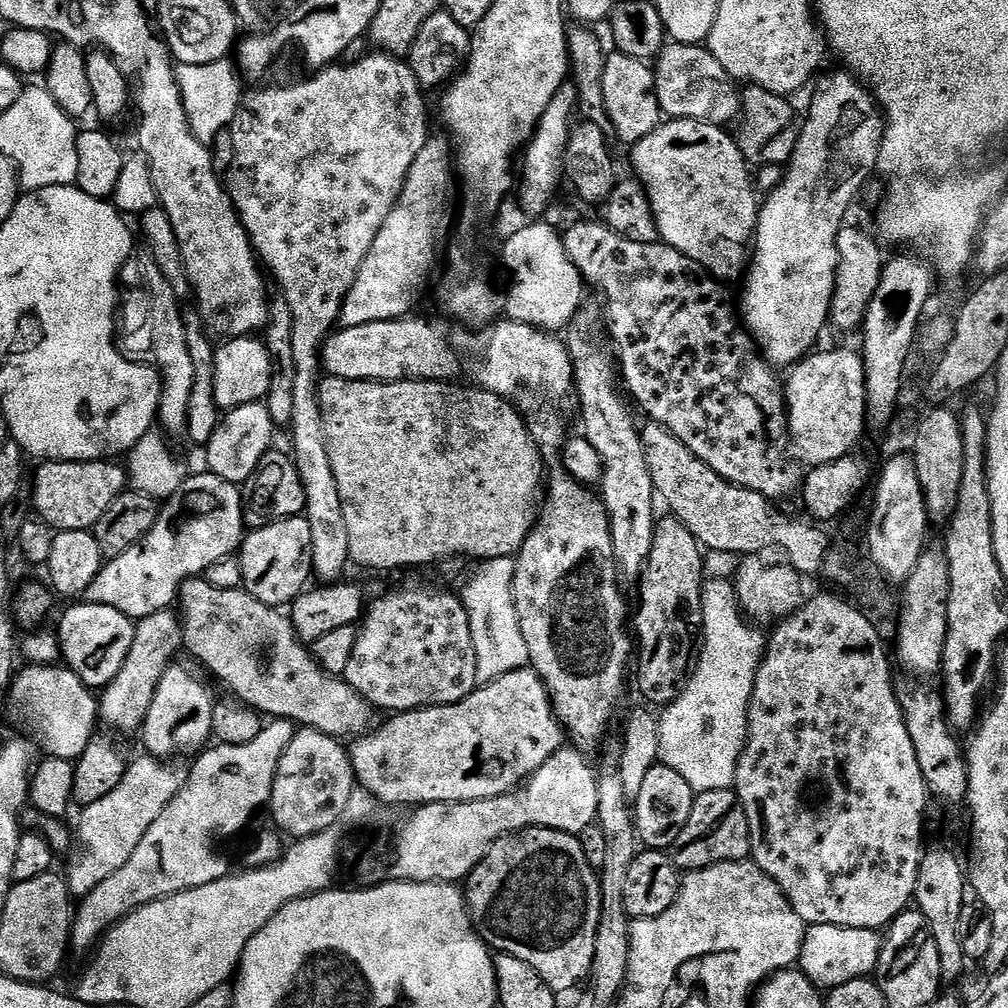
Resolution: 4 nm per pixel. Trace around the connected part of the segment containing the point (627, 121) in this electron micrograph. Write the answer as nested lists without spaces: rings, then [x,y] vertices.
[[[613,51],[605,59],[600,86],[611,131],[616,131],[617,138],[625,146],[634,145],[646,138],[646,134],[650,134],[662,123],[662,113],[655,96],[655,74],[645,61]]]

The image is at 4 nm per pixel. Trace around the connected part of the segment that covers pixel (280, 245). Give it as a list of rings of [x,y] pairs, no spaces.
[[[376,54],[378,56],[364,56],[361,58],[357,64],[344,64],[341,63],[339,66],[329,66],[326,68],[319,69],[315,74],[309,75],[312,76],[309,80],[304,80],[301,84],[292,84],[289,88],[280,88],[275,92],[272,88],[264,88],[261,92],[252,92],[243,97],[240,102],[240,108],[237,110],[236,117],[233,118],[230,125],[230,133],[232,132],[232,165],[228,168],[228,180],[226,176],[226,187],[228,189],[228,197],[232,200],[232,204],[236,207],[236,213],[240,215],[240,224],[248,231],[248,238],[252,242],[252,247],[258,257],[259,263],[263,265],[265,269],[270,273],[272,271],[272,276],[276,279],[276,284],[280,287],[278,290],[279,295],[283,297],[286,303],[288,303],[290,314],[293,318],[293,348],[294,348],[294,382],[293,382],[293,394],[292,394],[292,418],[291,422],[288,425],[290,431],[292,431],[292,450],[290,449],[290,457],[293,463],[295,464],[298,472],[299,478],[301,478],[302,486],[305,490],[305,508],[304,512],[307,515],[308,521],[310,522],[310,542],[312,543],[312,571],[317,577],[321,576],[321,581],[324,582],[336,582],[341,579],[340,576],[344,572],[344,567],[349,567],[350,561],[348,558],[348,539],[346,538],[346,518],[342,518],[342,504],[340,502],[340,495],[338,494],[338,482],[334,482],[334,470],[330,470],[330,454],[326,450],[324,445],[324,427],[322,426],[321,420],[321,410],[319,404],[319,395],[318,395],[318,381],[322,376],[322,349],[324,346],[324,341],[328,339],[330,333],[337,327],[336,319],[340,316],[340,311],[344,308],[344,303],[348,300],[348,291],[355,289],[357,287],[359,278],[360,278],[360,267],[362,266],[363,260],[366,258],[366,254],[370,250],[370,246],[374,246],[374,238],[378,238],[378,230],[382,230],[382,222],[386,222],[386,218],[390,214],[390,210],[398,202],[398,198],[402,194],[402,186],[406,182],[406,174],[410,174],[410,166],[414,166],[414,158],[418,154],[422,154],[422,146],[426,146],[430,135],[430,129],[428,129],[428,108],[424,105],[424,96],[425,93],[420,87],[420,83],[414,78],[412,69],[408,67],[407,63],[403,59],[397,58],[395,55],[387,54]]]

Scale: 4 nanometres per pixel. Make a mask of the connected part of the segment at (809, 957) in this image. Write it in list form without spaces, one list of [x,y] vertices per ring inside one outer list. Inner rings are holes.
[[[813,924],[805,933],[803,950],[798,961],[800,970],[812,984],[822,990],[831,990],[848,981],[865,979],[876,969],[883,941],[877,929]]]

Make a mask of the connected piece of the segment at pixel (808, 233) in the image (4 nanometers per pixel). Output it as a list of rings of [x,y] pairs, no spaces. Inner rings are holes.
[[[851,74],[843,75],[821,75],[815,81],[817,84],[808,104],[808,117],[805,120],[803,117],[799,125],[796,149],[786,165],[783,180],[758,208],[754,247],[743,281],[743,323],[763,359],[777,369],[787,369],[798,363],[817,347],[816,339],[824,323],[826,326],[830,320],[829,311],[836,286],[839,262],[836,236],[845,227],[844,215],[851,210],[856,195],[863,190],[868,175],[878,168],[880,143],[884,137],[884,114],[875,96],[861,81]]]

